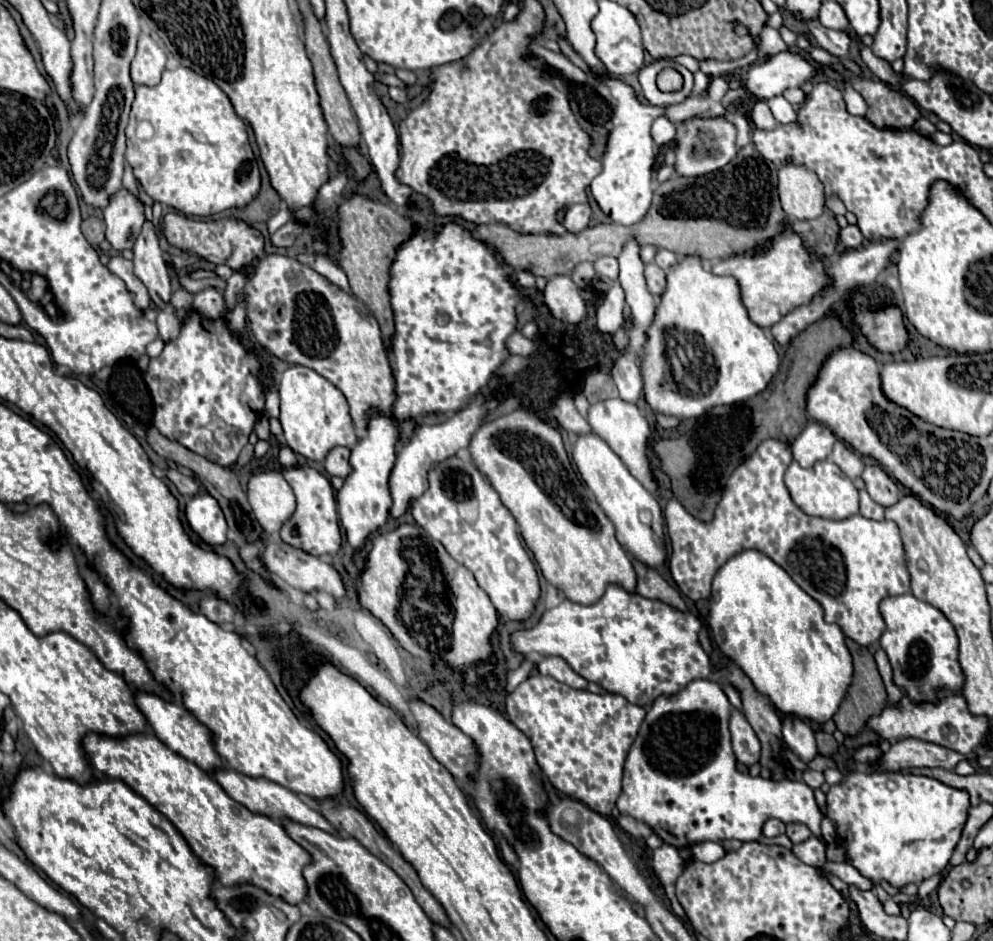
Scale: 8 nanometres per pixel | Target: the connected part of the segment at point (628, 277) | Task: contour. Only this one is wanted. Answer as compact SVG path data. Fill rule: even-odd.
M630 241L622 255L618 257L620 261L620 285L626 291L626 303L632 307L632 329L630 329L630 345L628 351L642 355L642 343L646 341L646 327L652 323L654 317L654 299L646 289L644 281L644 263L640 261L640 247Z

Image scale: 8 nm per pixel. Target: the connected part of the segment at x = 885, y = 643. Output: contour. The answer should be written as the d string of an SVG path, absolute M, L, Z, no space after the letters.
M912 593L886 597L880 603L886 631L880 645L894 669L894 683L914 701L934 701L938 689L962 689L962 669L958 667L958 637L952 623L936 607L916 599Z

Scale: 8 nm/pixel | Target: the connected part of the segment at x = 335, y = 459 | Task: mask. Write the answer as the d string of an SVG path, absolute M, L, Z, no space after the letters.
M334 447L324 461L324 467L328 471L328 475L338 475L338 477L346 477L350 473L350 465L348 465L348 457L350 457L350 449L348 447Z

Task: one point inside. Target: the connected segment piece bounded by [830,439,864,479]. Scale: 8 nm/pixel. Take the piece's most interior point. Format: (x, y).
(845, 457)

